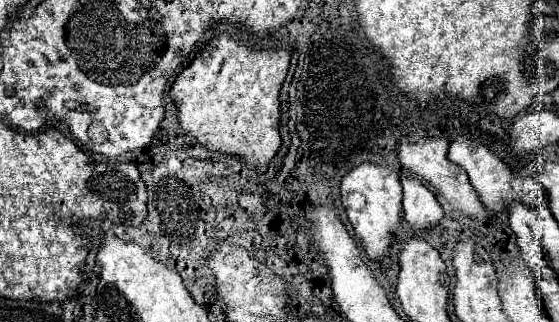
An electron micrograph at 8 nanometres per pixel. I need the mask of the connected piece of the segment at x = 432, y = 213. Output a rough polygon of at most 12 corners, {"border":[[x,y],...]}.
{"border":[[401,179],[405,221],[423,233],[443,219],[435,195]]}

